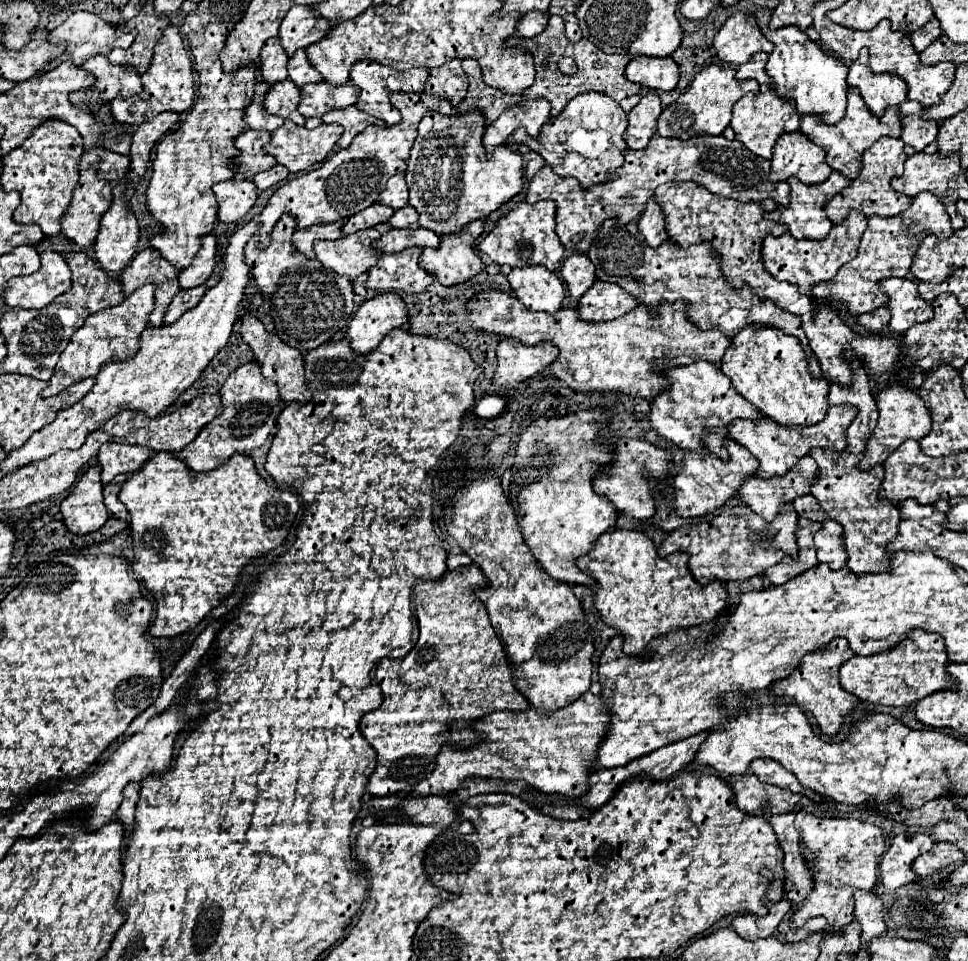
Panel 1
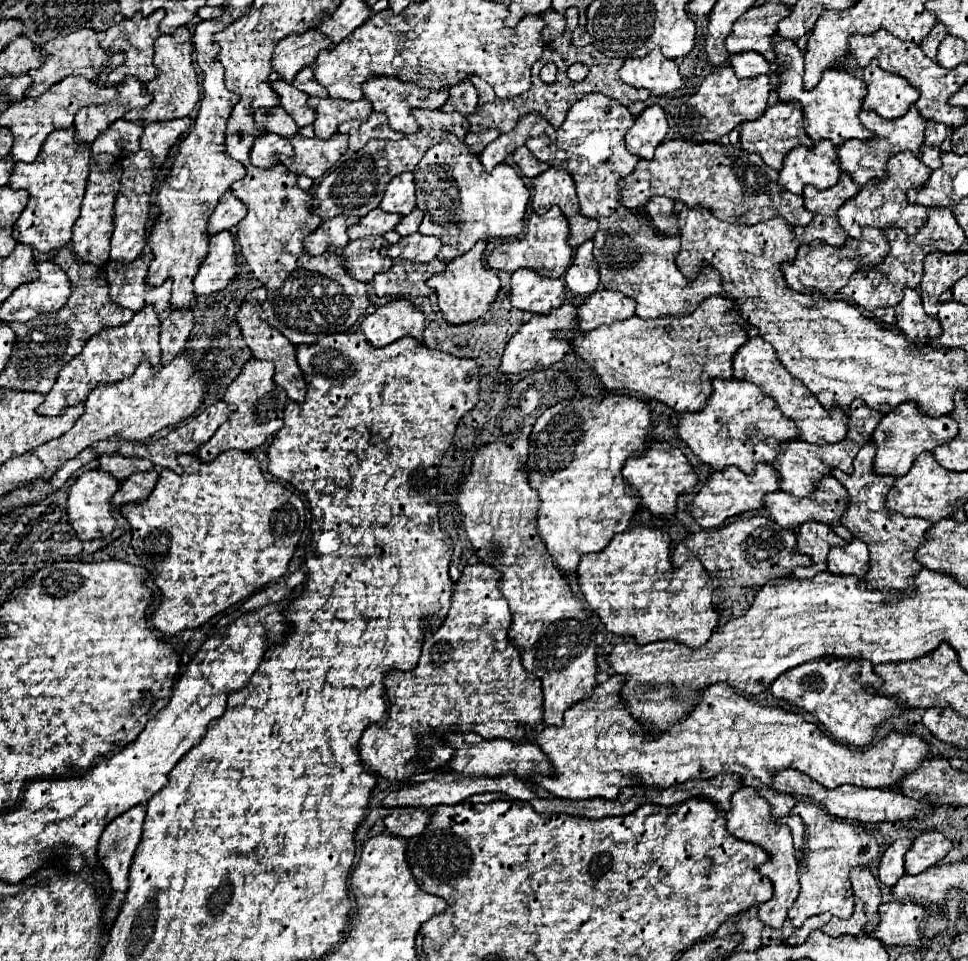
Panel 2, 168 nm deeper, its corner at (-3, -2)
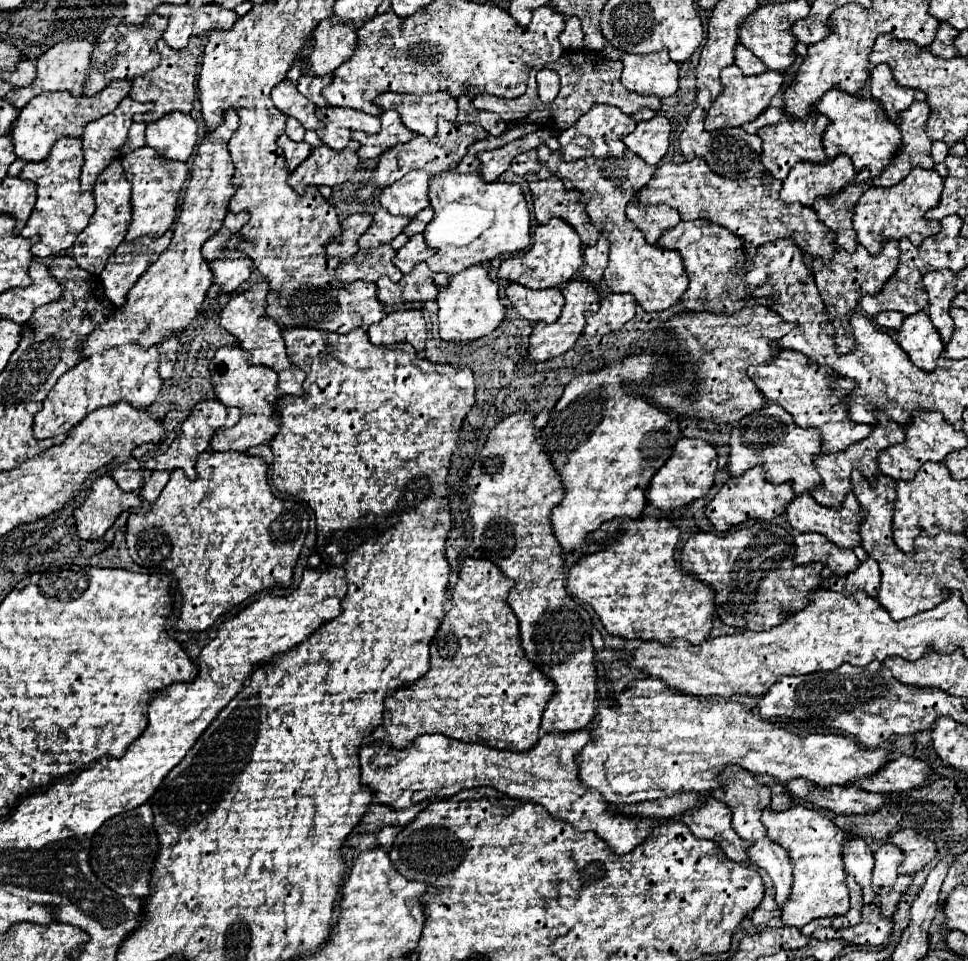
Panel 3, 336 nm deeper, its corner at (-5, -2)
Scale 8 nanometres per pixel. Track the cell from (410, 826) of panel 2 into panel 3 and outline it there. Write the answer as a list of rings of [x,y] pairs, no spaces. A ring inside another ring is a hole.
[[[388,825],[388,827],[382,827],[382,831],[378,831],[378,845],[382,845],[384,849],[390,849],[398,831],[402,831],[402,827],[396,827],[396,825]]]

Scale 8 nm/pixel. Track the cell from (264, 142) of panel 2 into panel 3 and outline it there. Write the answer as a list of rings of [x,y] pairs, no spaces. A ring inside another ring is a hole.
[[[282,135],[280,139],[278,139],[278,145],[282,147],[282,151],[284,151],[284,159],[286,159],[286,169],[288,171],[294,171],[308,155],[310,155],[310,145],[308,143],[304,143],[304,141],[300,141],[300,143],[296,143],[296,141],[292,141],[288,135]]]

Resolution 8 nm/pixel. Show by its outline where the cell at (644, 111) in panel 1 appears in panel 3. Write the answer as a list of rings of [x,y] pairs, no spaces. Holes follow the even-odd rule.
[[[656,115],[648,121],[640,121],[636,129],[624,137],[624,143],[648,165],[656,165],[668,151],[670,129],[672,129],[670,121],[662,115]]]

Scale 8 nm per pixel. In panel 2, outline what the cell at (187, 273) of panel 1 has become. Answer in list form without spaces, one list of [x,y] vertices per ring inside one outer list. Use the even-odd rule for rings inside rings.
[[[230,231],[212,235],[208,257],[194,279],[196,295],[210,295],[210,293],[222,291],[232,283],[236,275],[238,275],[238,265],[236,265],[234,239]]]

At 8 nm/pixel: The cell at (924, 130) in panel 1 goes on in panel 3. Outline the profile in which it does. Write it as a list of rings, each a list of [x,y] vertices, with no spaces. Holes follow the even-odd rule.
[[[934,141],[934,143],[932,143],[934,169],[936,169],[942,177],[948,175],[948,169],[946,169],[946,165],[944,165],[944,157],[946,157],[946,155],[948,155],[948,145],[944,145],[944,143],[940,143],[940,141]]]

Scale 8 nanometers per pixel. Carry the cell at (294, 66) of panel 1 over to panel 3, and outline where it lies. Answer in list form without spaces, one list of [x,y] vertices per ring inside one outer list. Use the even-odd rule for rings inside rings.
[[[302,75],[298,79],[298,91],[308,97],[316,107],[326,107],[326,99],[322,97],[322,89],[332,81],[332,75]]]

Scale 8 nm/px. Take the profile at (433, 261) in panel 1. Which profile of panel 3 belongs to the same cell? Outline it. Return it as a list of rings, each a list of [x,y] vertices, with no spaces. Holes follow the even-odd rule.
[[[476,263],[476,267],[466,267],[466,271],[452,275],[450,283],[438,289],[436,303],[440,307],[438,331],[440,331],[440,337],[446,341],[472,341],[472,339],[490,335],[506,315],[504,313],[506,309],[498,297],[498,283],[494,283],[488,277],[488,271],[484,269],[482,263]]]

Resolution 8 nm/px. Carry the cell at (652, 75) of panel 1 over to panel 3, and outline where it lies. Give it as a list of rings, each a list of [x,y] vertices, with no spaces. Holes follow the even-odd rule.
[[[668,51],[650,55],[622,57],[622,85],[640,95],[668,97],[678,91],[678,65],[668,57]]]

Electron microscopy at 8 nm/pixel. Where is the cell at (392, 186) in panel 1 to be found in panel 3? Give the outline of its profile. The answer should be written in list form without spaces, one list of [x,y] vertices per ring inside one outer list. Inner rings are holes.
[[[410,171],[400,181],[384,187],[378,195],[378,201],[392,215],[416,217],[422,209],[430,205],[428,201],[428,181],[430,173],[426,171]]]

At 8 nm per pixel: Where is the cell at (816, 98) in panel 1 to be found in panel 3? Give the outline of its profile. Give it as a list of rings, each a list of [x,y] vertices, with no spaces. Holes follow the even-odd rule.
[[[832,87],[814,105],[814,109],[830,119],[830,123],[822,133],[822,145],[828,157],[836,157],[844,153],[852,159],[856,171],[866,167],[870,169],[872,177],[876,177],[896,155],[900,147],[900,129],[892,121],[888,121],[878,101],[866,99],[862,95],[850,95],[846,91],[840,91],[838,87]]]

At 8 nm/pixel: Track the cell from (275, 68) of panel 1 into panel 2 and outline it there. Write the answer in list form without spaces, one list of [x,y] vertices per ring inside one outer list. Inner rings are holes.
[[[316,29],[302,35],[288,35],[288,39],[282,39],[276,45],[272,67],[284,77],[284,81],[292,83],[296,73],[306,65],[312,65],[324,49],[334,49],[334,43]]]

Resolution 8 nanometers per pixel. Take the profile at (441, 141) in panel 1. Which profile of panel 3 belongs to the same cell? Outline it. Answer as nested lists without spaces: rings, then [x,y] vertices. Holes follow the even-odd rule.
[[[446,169],[430,179],[428,199],[434,209],[434,219],[428,223],[424,239],[432,249],[436,249],[436,253],[426,261],[434,273],[444,271],[456,275],[474,263],[486,263],[500,253],[514,253],[530,245],[530,211],[522,187],[516,183],[486,183],[480,173],[456,173],[454,169]]]

